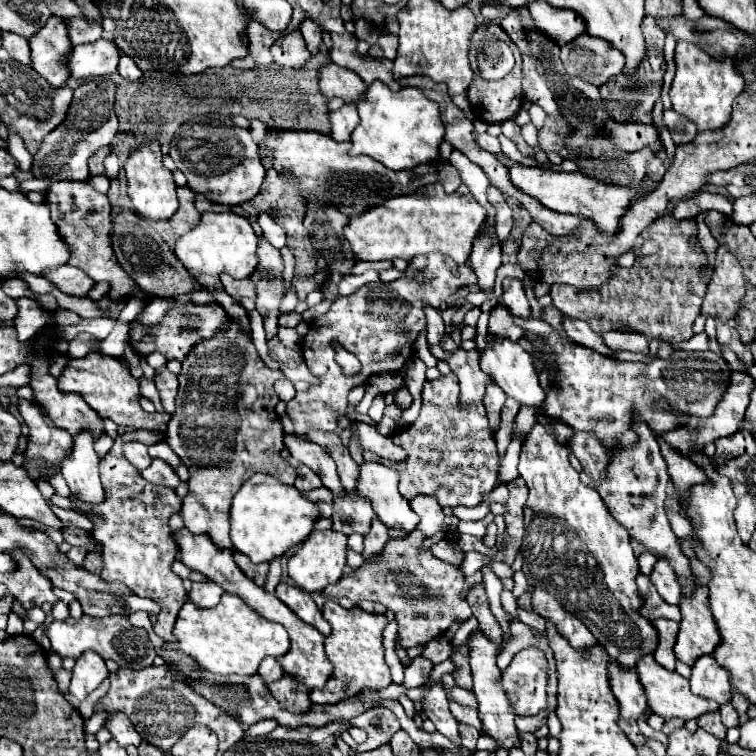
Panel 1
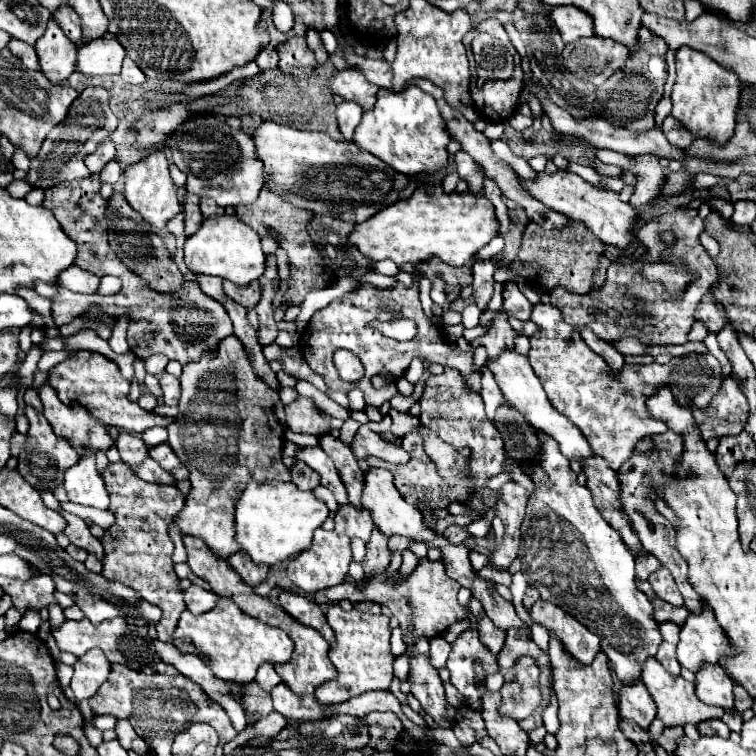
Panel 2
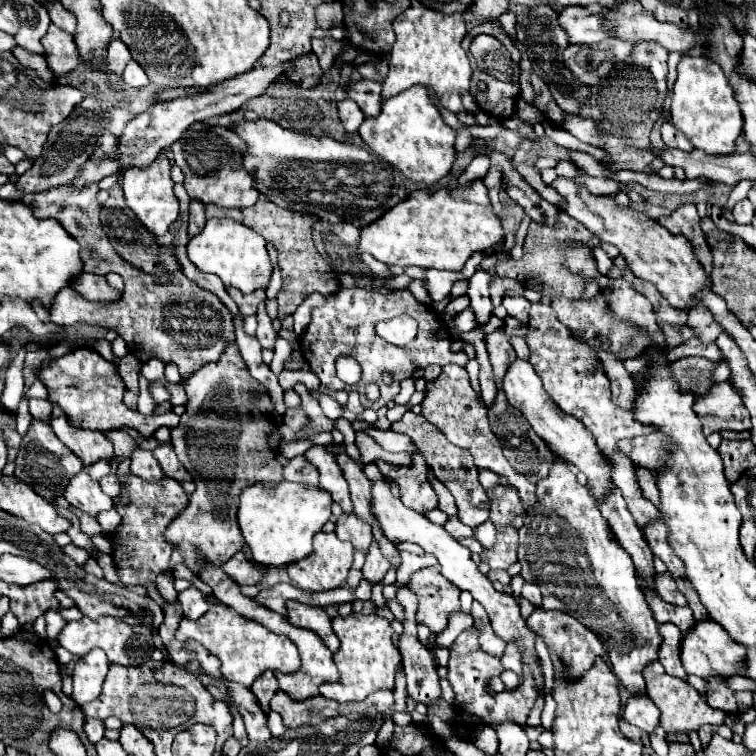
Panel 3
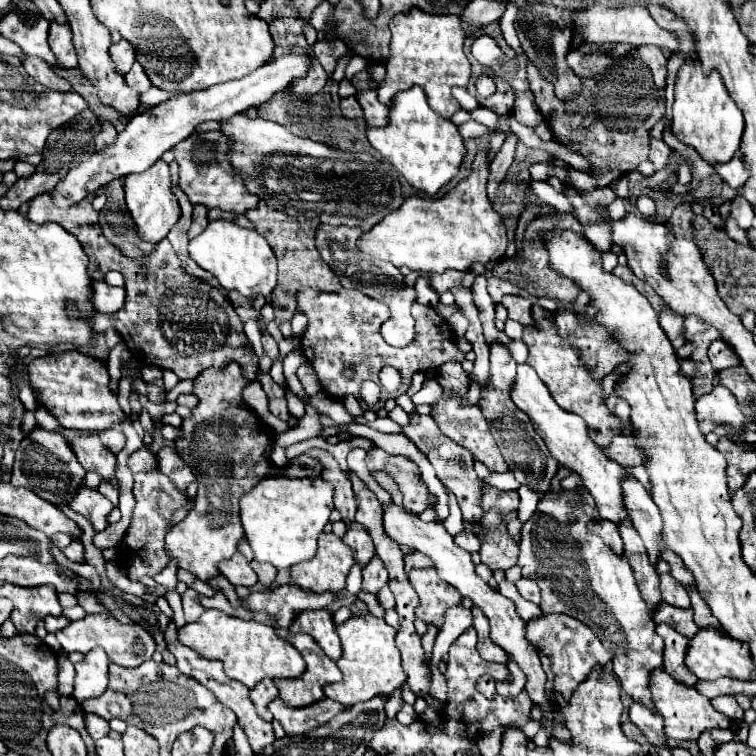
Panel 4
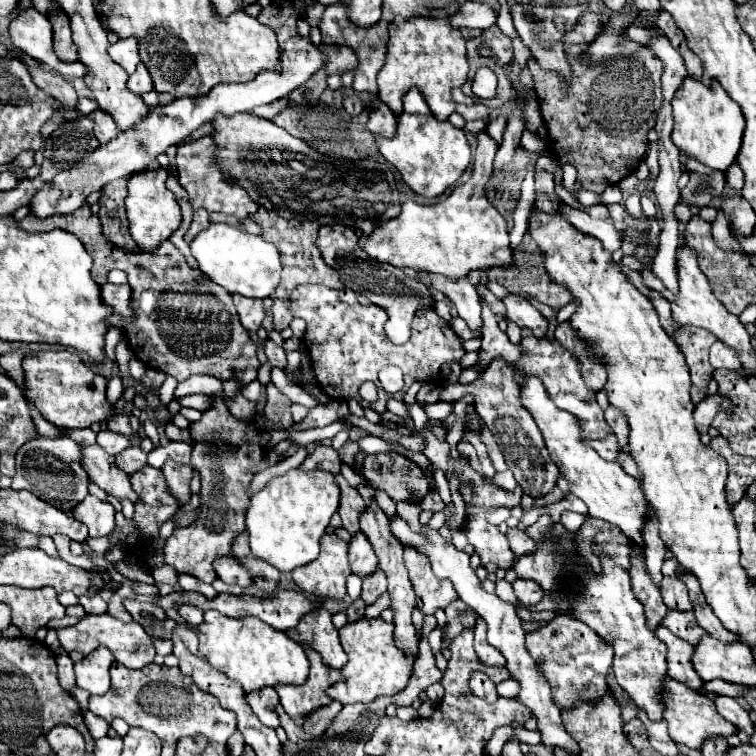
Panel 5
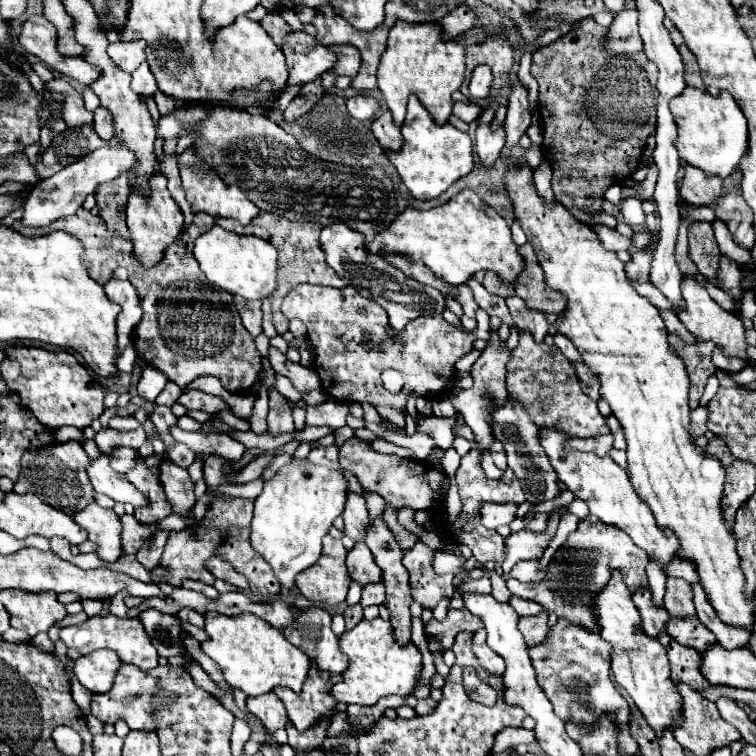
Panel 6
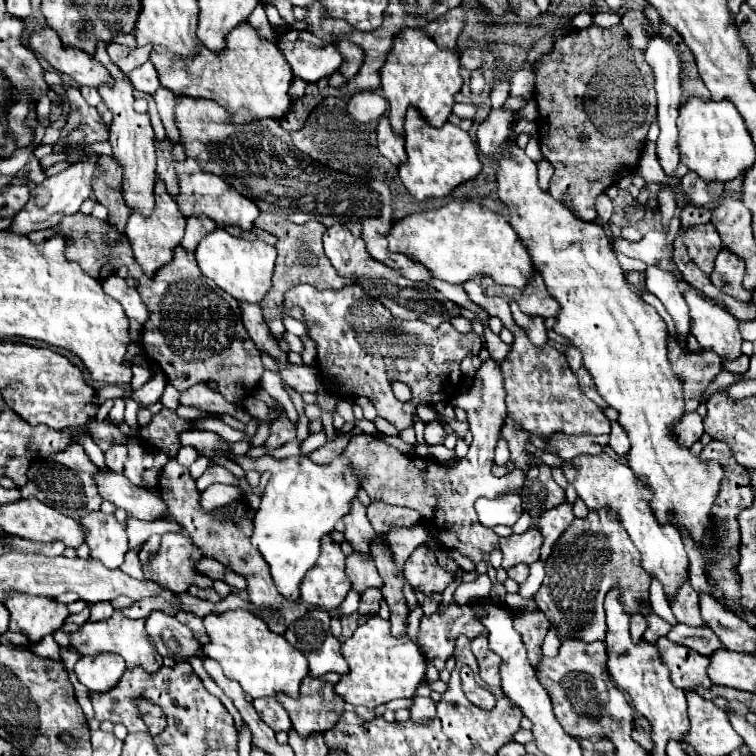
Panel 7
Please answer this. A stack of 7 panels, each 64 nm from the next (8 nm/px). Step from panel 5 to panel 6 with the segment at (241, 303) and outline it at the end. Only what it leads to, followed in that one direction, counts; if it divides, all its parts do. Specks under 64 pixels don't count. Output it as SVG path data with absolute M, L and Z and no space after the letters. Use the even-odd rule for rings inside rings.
M260 310L242 312L242 324L252 336L258 336L262 332L262 312Z

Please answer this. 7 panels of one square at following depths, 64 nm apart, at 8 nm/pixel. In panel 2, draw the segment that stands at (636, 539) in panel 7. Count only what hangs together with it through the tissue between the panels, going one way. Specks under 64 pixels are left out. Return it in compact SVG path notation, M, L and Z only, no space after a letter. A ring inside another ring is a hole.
M514 348L510 350L504 350L498 358L490 358L486 360L484 368L488 368L492 374L494 374L494 380L496 384L500 386L500 390L504 392L506 396L506 402L512 404L516 410L520 410L522 414L526 414L526 418L530 420L530 424L536 428L536 430L542 430L546 432L548 436L552 436L558 444L560 444L560 452L568 458L568 460L578 460L582 464L584 458L588 458L592 454L592 448L588 444L588 440L584 438L584 434L562 414L558 414L548 398L546 398L546 392L540 384L540 378L534 374L530 362L528 362L528 356L516 352Z

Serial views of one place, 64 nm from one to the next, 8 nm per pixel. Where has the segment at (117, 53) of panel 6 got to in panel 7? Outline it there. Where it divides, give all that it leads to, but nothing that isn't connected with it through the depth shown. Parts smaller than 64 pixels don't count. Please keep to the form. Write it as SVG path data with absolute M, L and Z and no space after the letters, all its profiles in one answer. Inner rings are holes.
M108 44L108 54L112 58L112 62L124 70L124 72L132 72L134 68L138 68L140 64L144 64L148 60L152 46L142 46L142 48L128 48L128 46L120 46L120 44Z

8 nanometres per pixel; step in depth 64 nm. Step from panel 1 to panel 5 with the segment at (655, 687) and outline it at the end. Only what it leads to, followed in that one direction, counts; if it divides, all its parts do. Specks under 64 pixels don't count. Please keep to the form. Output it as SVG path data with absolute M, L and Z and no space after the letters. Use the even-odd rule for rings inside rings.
M670 676L664 678L664 720L668 722L668 734L674 742L680 742L680 744L686 744L690 748L700 748L700 744L706 740L706 738L712 738L712 736L730 736L730 734L736 734L736 726L734 724L728 724L728 720L724 720L718 712L716 712L716 706L714 702L700 694L698 690L690 690L686 684L680 684L676 680L672 680Z

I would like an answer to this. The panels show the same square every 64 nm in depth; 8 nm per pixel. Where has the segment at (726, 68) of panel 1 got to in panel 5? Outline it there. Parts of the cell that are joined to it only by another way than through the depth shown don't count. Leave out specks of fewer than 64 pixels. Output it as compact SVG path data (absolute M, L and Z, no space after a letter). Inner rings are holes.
M692 76L684 78L684 84L678 88L670 104L674 112L672 142L686 154L698 158L708 168L726 172L726 168L736 160L742 144L744 116L740 106L724 92L716 80L704 84Z

